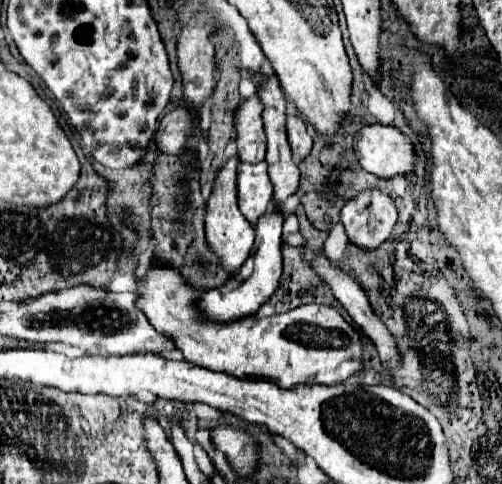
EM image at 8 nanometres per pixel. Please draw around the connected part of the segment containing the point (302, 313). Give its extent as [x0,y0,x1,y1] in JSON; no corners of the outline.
[136,265,364,389]

